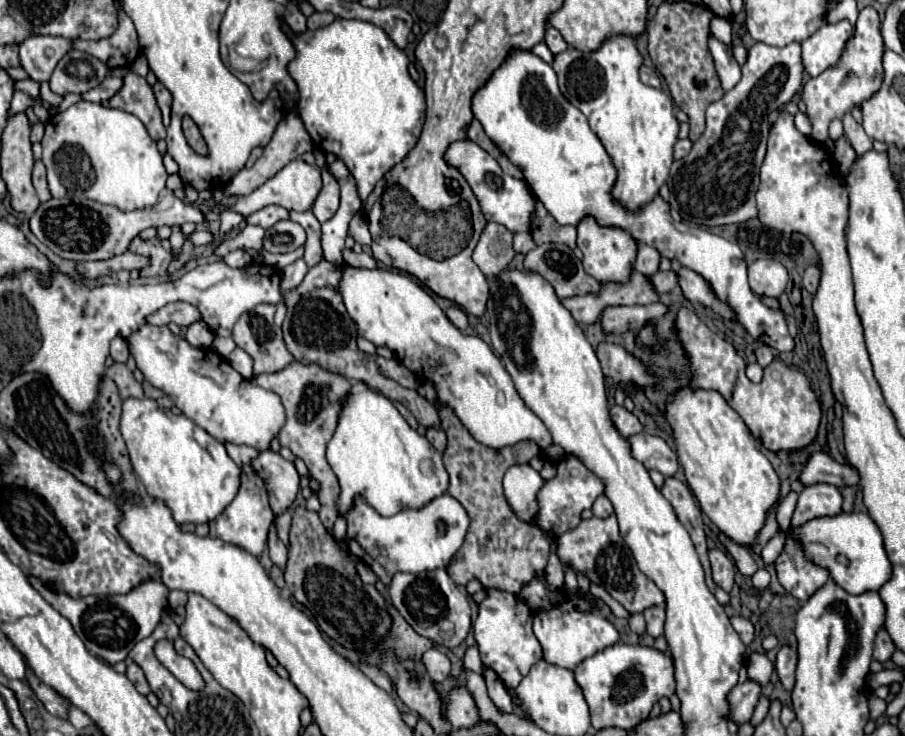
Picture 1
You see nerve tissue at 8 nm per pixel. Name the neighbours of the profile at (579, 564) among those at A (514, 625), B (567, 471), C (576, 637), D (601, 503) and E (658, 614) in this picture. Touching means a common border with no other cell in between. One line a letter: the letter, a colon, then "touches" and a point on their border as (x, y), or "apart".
A: apart
B: touches (568, 529)
C: apart
D: touches (604, 517)
E: touches (653, 605)

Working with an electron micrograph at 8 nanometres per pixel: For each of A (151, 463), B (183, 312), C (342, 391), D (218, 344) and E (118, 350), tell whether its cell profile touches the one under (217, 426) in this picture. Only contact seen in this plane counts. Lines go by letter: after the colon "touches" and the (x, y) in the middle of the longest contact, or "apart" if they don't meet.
A: touches (207, 432)
B: touches (155, 325)
C: touches (280, 402)
D: touches (218, 353)
E: touches (128, 346)

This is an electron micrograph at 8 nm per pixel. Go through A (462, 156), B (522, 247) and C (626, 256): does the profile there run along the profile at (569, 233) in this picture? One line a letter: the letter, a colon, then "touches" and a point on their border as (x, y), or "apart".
A: touches (531, 215)
B: touches (532, 238)
C: touches (576, 235)

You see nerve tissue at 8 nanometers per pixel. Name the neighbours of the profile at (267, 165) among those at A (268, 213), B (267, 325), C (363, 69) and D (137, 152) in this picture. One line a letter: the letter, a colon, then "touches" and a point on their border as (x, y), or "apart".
A: apart
B: apart
C: touches (305, 128)
D: apart

